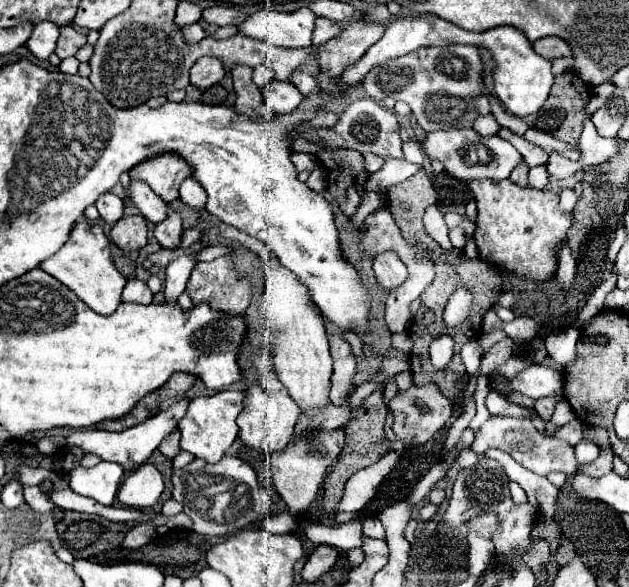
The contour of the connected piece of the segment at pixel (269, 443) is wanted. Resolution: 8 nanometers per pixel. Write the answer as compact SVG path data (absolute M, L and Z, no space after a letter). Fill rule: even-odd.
M258 355L254 359L254 365L258 369L258 383L250 385L250 389L246 389L246 403L244 403L244 411L238 417L238 439L242 441L244 447L250 449L258 449L264 453L276 453L282 451L294 433L294 425L300 417L300 409L298 405L292 401L292 397L288 397L288 391L284 389L284 385L278 381L276 371L272 369L272 359L266 355Z

